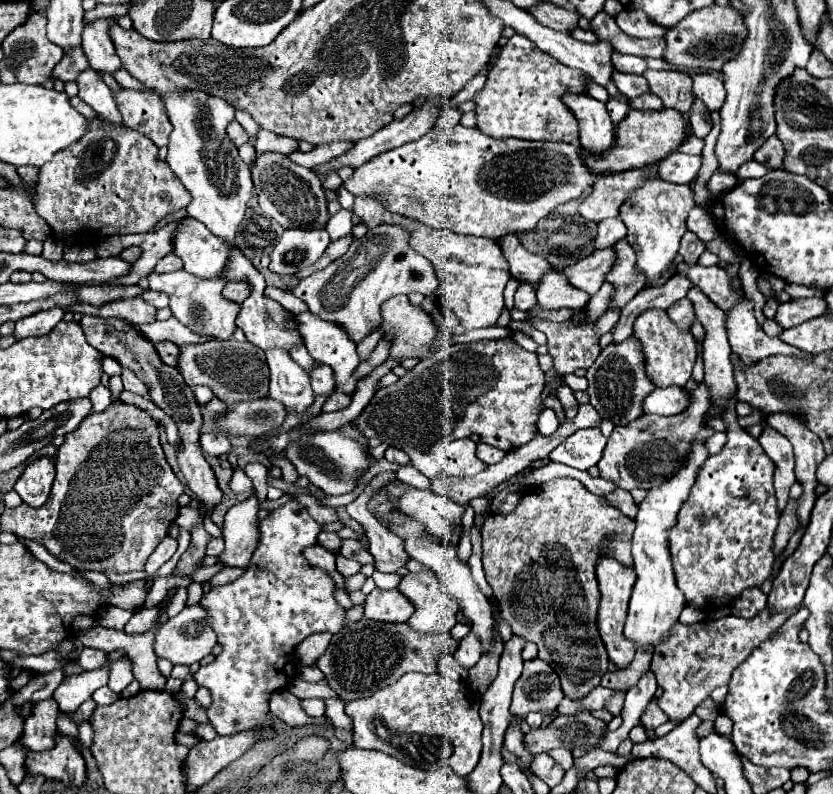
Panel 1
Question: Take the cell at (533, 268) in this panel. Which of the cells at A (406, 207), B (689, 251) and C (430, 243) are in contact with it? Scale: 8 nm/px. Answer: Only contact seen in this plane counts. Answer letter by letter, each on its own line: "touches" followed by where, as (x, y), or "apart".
A: touches (507, 235)
B: apart
C: touches (505, 256)

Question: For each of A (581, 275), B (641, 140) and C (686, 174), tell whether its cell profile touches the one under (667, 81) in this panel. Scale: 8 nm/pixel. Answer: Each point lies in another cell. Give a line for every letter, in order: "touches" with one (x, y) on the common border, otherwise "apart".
A: apart
B: touches (677, 110)
C: apart

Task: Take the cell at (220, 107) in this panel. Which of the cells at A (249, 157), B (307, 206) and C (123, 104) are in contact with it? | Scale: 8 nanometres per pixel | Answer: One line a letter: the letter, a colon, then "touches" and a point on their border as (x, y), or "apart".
A: touches (242, 160)
B: touches (252, 181)
C: touches (168, 119)

